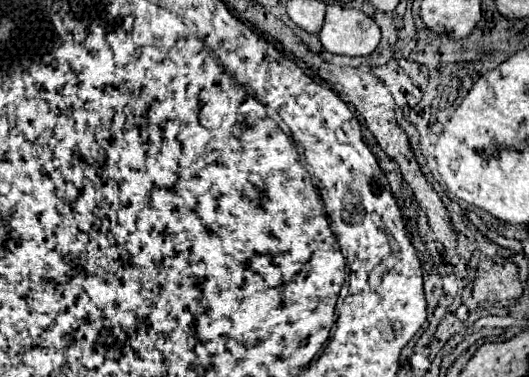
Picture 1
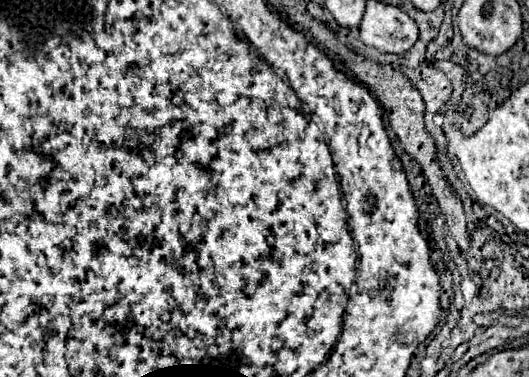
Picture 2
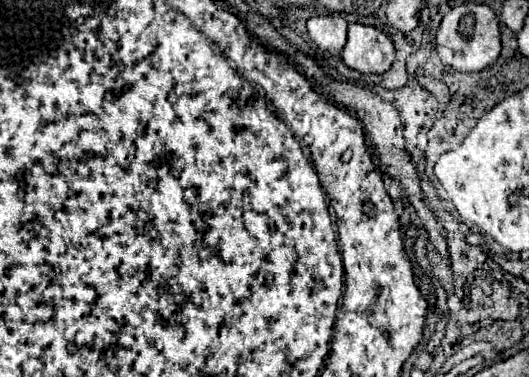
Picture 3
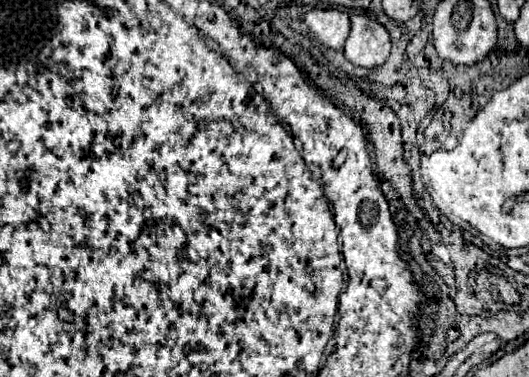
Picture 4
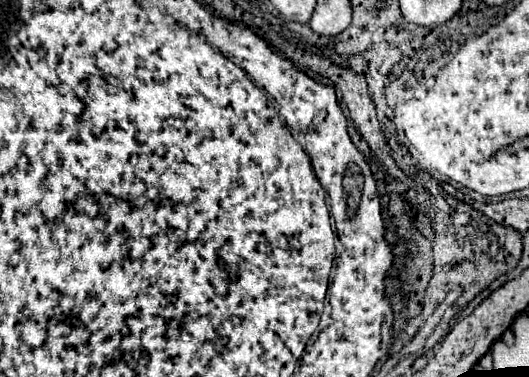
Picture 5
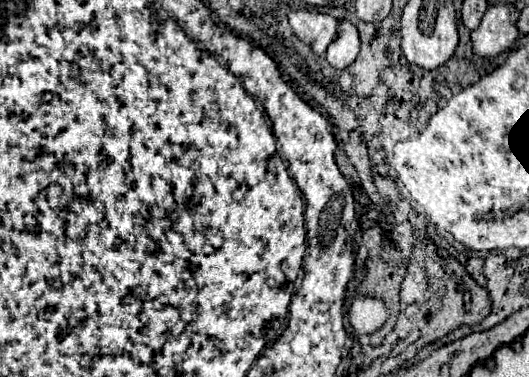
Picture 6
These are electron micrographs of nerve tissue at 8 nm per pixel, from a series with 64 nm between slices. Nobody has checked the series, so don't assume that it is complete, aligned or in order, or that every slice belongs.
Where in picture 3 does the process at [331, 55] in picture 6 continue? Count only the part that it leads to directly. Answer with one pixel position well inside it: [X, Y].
[368, 51]

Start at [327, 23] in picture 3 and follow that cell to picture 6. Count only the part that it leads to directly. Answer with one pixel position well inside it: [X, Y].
[319, 30]

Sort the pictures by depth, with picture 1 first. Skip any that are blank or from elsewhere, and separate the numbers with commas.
1, 2, 3, 4, 5, 6

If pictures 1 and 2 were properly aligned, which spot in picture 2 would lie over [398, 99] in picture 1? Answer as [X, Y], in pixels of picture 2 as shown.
[433, 100]

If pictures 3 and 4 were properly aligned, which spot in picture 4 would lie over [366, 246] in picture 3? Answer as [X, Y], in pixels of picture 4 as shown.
[366, 243]

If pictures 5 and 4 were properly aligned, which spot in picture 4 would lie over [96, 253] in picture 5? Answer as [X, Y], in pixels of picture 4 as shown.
[110, 268]

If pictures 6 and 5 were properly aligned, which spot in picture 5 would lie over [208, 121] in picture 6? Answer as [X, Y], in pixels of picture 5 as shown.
[219, 113]

